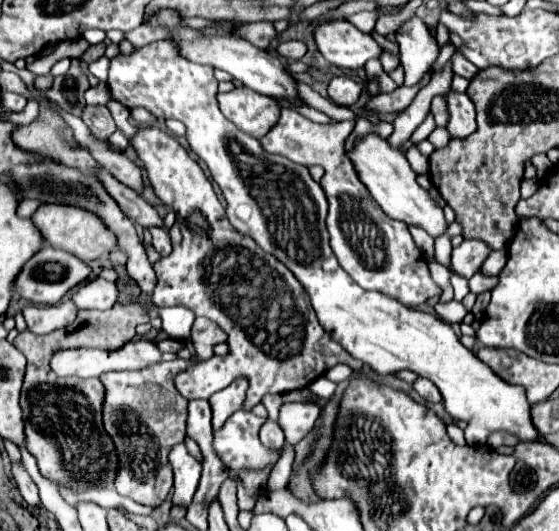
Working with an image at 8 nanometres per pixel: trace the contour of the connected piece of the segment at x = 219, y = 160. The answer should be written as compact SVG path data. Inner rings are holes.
M158 40L144 48L138 48L130 56L118 54L116 58L112 58L110 72L108 72L108 88L110 88L110 94L120 104L124 104L128 110L146 108L156 118L176 118L186 124L186 140L190 142L192 152L206 162L206 166L210 168L212 180L220 186L222 196L226 200L226 214L228 214L230 224L238 232L254 238L262 250L276 256L286 268L292 270L292 274L298 278L298 282L308 292L320 326L338 344L342 344L350 356L362 360L366 366L370 366L380 376L386 376L398 370L412 370L418 376L432 380L444 398L446 412L454 416L456 420L466 422L464 436L466 436L468 446L486 444L488 436L498 430L514 434L522 442L540 440L538 430L534 430L534 424L530 422L532 406L526 400L526 388L506 384L494 370L490 370L490 366L486 366L474 352L470 352L458 340L458 336L454 334L448 322L444 322L436 314L402 306L402 302L398 302L396 298L390 298L388 294L370 292L354 284L350 274L346 274L340 268L334 252L330 250L330 236L326 230L328 200L324 196L324 190L320 188L318 182L312 180L306 166L294 164L282 156L266 154L260 146L260 140L240 132L230 120L226 120L220 114L220 108L216 102L218 80L214 78L214 70L210 66L194 64L182 58L172 42Z

